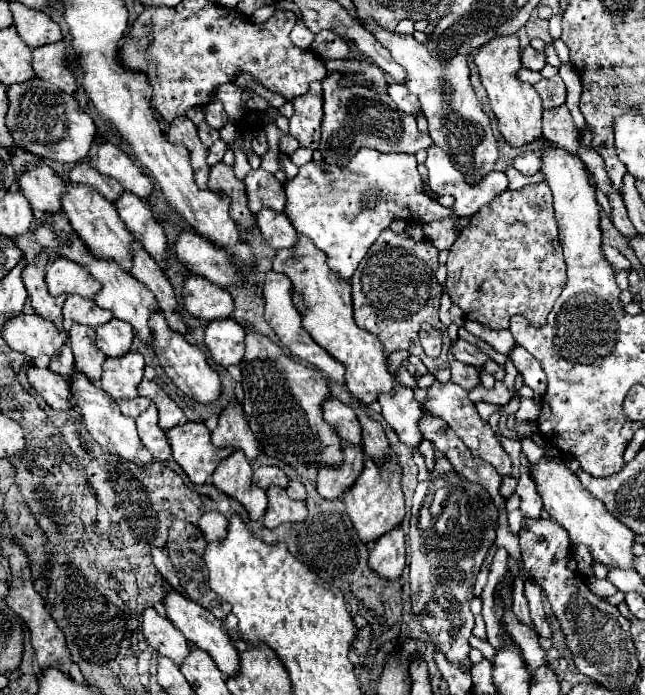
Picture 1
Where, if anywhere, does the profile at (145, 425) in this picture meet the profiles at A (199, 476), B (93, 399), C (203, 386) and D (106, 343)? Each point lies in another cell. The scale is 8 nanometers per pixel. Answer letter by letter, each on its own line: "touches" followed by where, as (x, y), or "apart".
A: touches (168, 444)
B: touches (138, 434)
C: apart
D: apart

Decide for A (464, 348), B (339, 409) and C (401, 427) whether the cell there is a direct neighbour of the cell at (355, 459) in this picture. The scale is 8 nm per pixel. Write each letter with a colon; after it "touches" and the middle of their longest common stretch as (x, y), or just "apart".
A: apart
B: touches (352, 445)
C: apart

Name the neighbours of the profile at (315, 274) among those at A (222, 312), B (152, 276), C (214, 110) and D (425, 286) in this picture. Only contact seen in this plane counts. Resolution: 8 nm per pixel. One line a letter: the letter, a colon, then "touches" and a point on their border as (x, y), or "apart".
A: apart
B: apart
C: apart
D: touches (361, 327)

